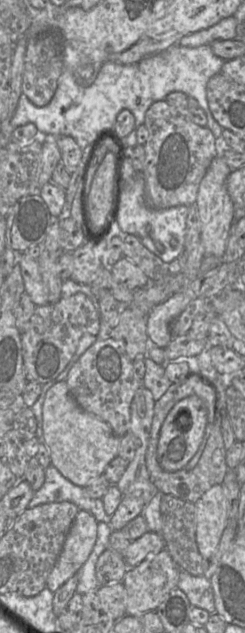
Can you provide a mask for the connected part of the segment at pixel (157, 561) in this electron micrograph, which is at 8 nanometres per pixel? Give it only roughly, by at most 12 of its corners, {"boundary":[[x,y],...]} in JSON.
{"boundary":[[166,549],[128,568],[126,614],[155,611],[177,587]]}

